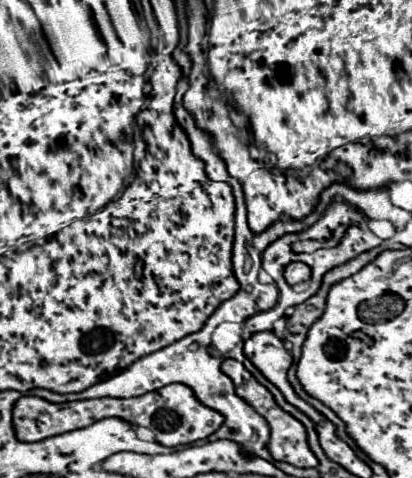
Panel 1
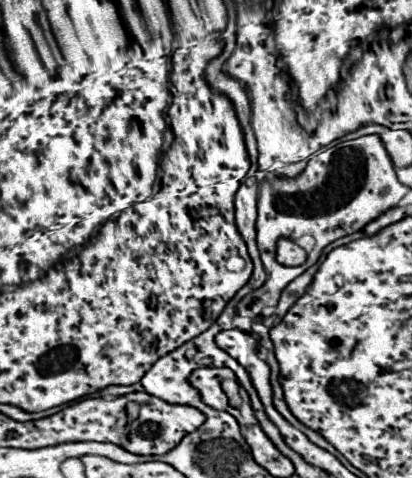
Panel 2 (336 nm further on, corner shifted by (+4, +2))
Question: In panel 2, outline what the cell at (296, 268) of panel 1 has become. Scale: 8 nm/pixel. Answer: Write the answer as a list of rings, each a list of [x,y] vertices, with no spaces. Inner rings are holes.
[[[280,238],[276,244],[276,260],[284,266],[300,266],[306,260],[306,252],[296,242]]]

